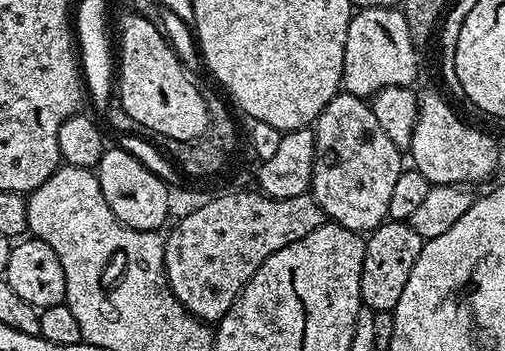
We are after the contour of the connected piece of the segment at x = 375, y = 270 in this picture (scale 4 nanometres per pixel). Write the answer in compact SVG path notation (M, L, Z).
M388 219L371 230L365 241L359 288L359 300L366 308L375 312L389 312L397 307L397 299L401 299L401 291L405 291L409 271L413 271L413 263L417 263L417 255L421 255L423 243L423 237L417 235L417 231L413 231L413 227L406 221Z

